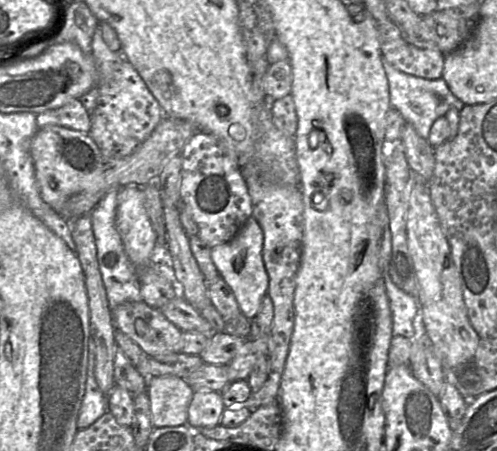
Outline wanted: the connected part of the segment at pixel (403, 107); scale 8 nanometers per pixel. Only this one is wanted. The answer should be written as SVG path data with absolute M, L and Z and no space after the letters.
M384 59L383 65L389 85L389 96L392 108L399 111L407 122L412 124L416 132L424 139L428 139L430 129L436 119L446 116L446 113L455 108L460 111L465 104L459 100L449 89L441 77L435 80L416 77L403 73Z

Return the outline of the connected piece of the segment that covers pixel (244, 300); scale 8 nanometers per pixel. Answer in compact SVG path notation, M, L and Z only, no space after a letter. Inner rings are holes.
M251 216L231 240L211 248L211 258L219 275L233 290L241 312L248 319L255 318L268 291L269 276L263 260L263 245L263 230Z

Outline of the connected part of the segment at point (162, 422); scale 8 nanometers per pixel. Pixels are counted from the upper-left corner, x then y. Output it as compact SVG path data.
M171 375L146 378L154 427L187 424L194 390L186 379Z

